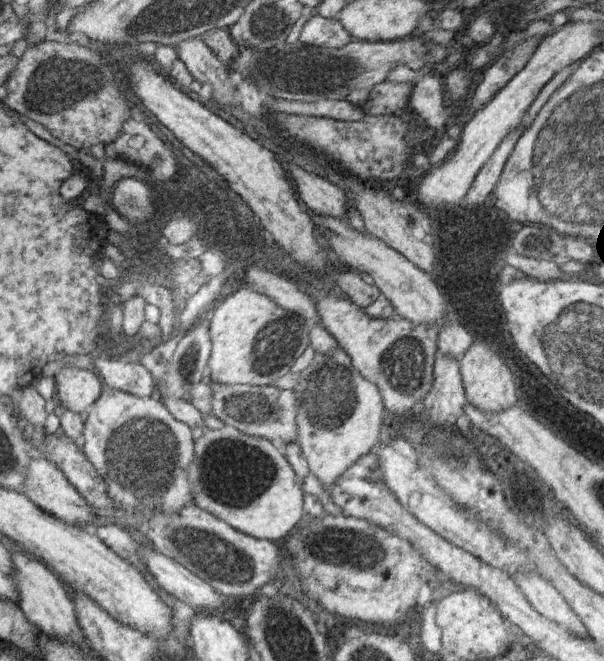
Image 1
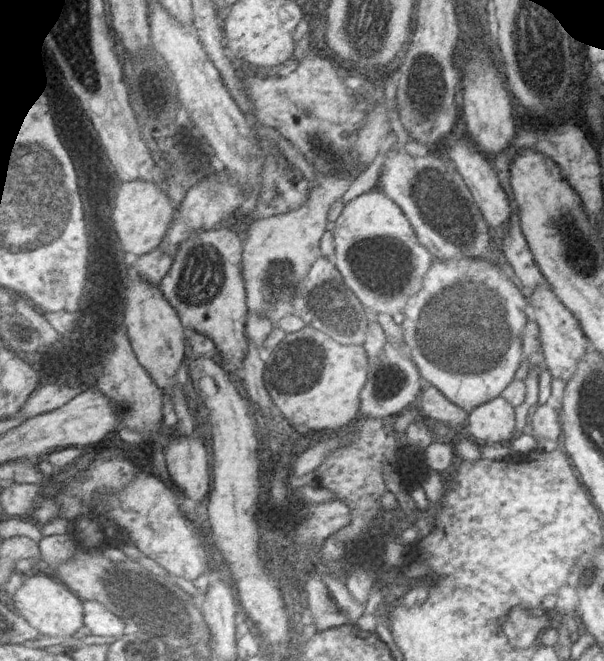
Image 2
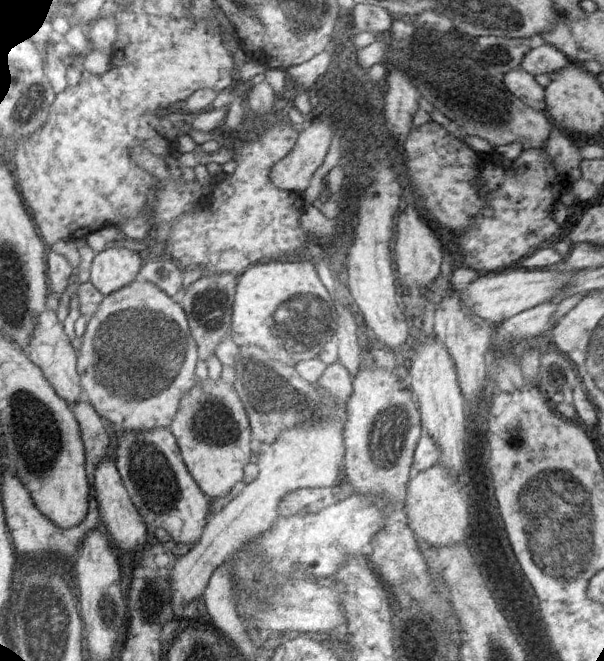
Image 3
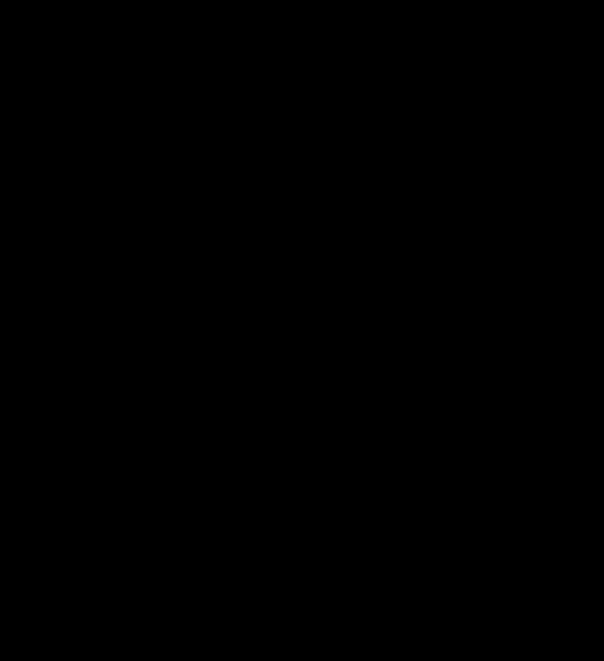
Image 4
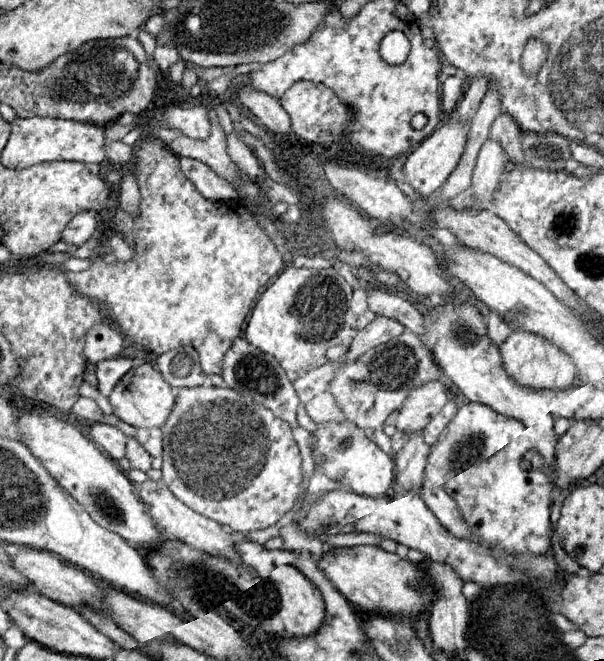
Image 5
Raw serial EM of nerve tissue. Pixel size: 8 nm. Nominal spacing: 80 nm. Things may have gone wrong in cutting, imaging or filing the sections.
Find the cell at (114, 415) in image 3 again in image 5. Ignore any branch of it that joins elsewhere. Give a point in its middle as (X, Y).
(230, 458)

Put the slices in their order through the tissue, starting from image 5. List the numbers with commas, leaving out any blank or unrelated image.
5, 3, 2, 1

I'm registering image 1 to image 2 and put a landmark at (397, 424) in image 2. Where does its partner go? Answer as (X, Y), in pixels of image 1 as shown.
(161, 343)

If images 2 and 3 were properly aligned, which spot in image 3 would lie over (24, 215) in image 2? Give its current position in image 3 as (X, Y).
(558, 505)

